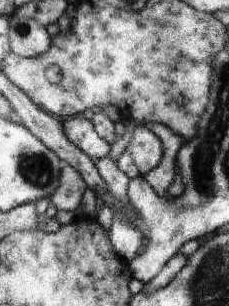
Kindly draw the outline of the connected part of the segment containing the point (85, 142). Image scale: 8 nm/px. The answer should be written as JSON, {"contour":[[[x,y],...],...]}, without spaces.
{"contour":[[[89,114],[62,120],[63,132],[71,144],[75,144],[93,162],[108,155],[108,145],[95,131]]]}

